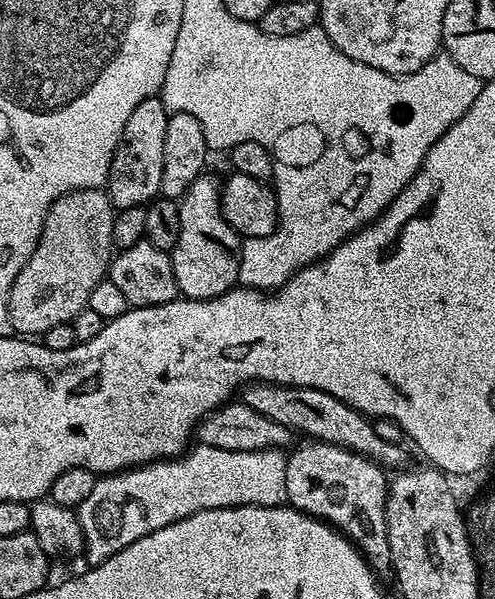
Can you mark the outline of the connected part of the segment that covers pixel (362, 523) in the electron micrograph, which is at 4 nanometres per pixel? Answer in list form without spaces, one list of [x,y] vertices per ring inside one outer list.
[[[306,441],[303,447],[298,447],[294,452],[286,455],[286,503],[310,515],[314,519],[321,519],[324,523],[342,532],[346,538],[351,539],[366,557],[376,573],[389,572],[390,550],[388,549],[388,525],[386,524],[386,489],[388,475],[383,468],[378,467],[368,457],[360,453],[352,453],[343,447],[331,443]]]

